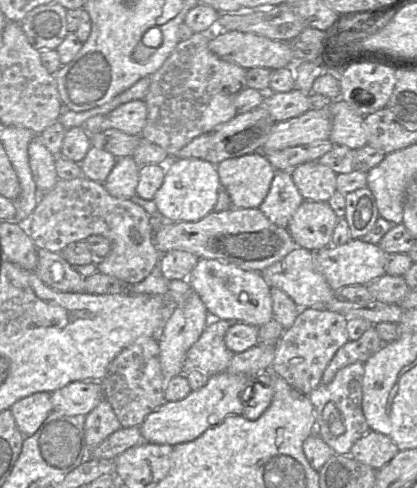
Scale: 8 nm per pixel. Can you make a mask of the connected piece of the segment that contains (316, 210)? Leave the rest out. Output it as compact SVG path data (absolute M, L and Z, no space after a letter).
M304 200L291 217L287 229L296 247L317 252L330 245L337 221L338 217L328 202Z

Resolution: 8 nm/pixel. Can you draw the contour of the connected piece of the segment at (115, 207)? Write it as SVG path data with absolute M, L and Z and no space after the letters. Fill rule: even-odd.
M84 176L73 180L58 179L53 189L41 194L38 204L31 215L19 224L24 224L29 236L37 249L46 249L51 252L61 252L68 244L83 241L91 235L102 235L111 243L111 250L107 256L97 260L97 272L116 277L128 285L136 284L145 279L158 267L160 254L153 244L153 230L150 216L131 199L119 199L111 196L103 183L87 179Z

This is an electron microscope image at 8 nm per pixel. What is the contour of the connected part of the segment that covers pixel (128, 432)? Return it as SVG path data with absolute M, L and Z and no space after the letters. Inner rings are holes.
M120 428L109 435L98 447L90 452L91 459L114 459L127 449L143 444L144 438L140 428Z

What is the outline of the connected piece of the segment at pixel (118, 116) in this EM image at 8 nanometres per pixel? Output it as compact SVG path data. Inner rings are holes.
M132 100L118 106L107 115L109 128L128 135L140 136L146 125L147 113L144 100Z

